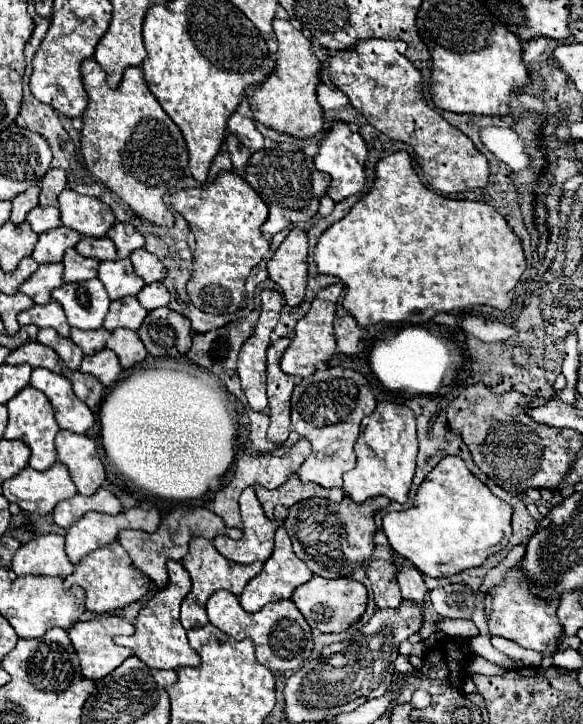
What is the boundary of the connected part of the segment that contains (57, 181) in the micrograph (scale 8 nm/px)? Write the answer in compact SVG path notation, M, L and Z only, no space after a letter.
M50 168L42 178L42 192L40 204L42 206L56 206L58 194L66 188L66 172L62 168Z

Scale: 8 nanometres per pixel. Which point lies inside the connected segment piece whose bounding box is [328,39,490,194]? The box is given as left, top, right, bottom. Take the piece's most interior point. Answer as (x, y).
(381, 83)

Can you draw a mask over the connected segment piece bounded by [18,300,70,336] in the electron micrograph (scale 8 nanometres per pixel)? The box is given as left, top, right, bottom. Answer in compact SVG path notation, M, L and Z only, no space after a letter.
M50 300L44 306L32 306L30 310L24 310L18 314L20 326L36 324L38 328L54 328L60 336L70 336L70 326L66 322L64 310L56 300Z

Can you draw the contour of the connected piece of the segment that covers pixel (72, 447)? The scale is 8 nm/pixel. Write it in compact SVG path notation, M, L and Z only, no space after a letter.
M60 430L56 436L56 452L58 460L68 466L80 494L92 496L106 480L104 464L92 438L70 430Z

